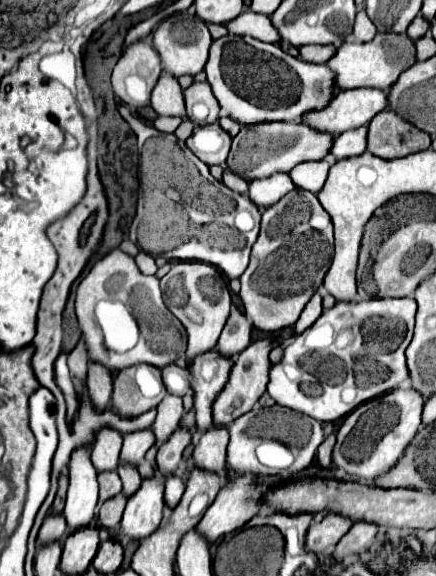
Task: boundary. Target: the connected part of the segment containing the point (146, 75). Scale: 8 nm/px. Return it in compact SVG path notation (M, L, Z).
M151 37L139 39L123 51L115 65L111 75L113 91L123 103L131 107L145 107L149 105L151 89L155 87L161 71L161 59Z

